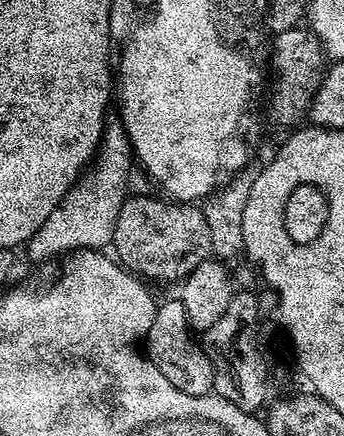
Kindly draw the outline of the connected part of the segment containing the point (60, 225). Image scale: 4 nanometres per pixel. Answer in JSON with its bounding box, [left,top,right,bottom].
[24,121,132,263]

